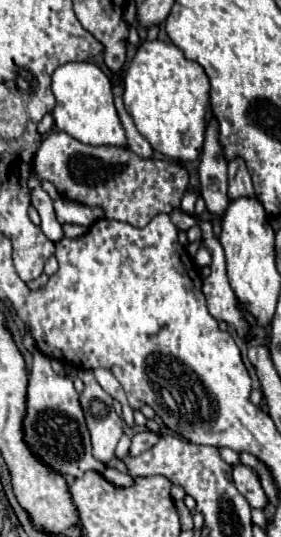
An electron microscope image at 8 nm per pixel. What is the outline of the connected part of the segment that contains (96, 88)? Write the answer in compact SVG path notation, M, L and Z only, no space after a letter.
M66 63L58 67L52 75L52 91L56 105L52 109L52 117L56 127L76 141L86 145L112 145L112 147L126 147L126 133L118 119L114 97L112 97L112 83L106 73L94 63Z

